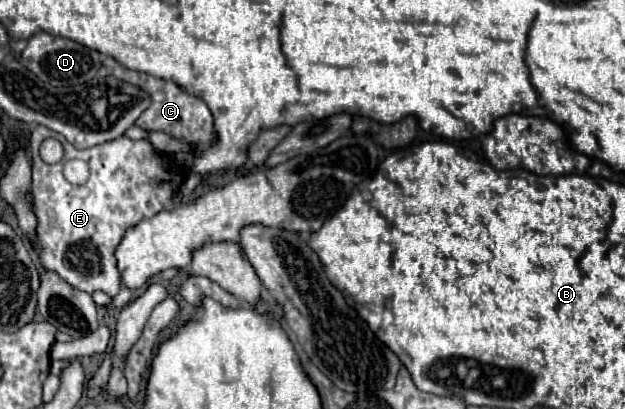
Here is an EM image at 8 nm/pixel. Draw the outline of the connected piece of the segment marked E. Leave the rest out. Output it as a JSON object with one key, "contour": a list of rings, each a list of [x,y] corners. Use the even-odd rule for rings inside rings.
{"contour":[[[34,126],[30,150],[32,150],[32,158],[34,158],[32,198],[34,198],[34,212],[38,216],[40,262],[42,262],[42,266],[48,268],[48,270],[54,270],[60,278],[64,278],[68,284],[72,284],[78,290],[84,290],[88,294],[92,294],[94,290],[102,290],[108,296],[116,296],[118,290],[122,288],[122,280],[120,280],[120,272],[116,268],[114,248],[118,246],[126,228],[138,224],[140,220],[146,220],[154,214],[158,214],[162,210],[174,208],[172,194],[180,188],[180,184],[184,180],[184,172],[178,170],[178,168],[164,168],[160,154],[152,148],[152,144],[148,140],[130,140],[126,136],[98,144],[98,146],[92,146],[92,148],[76,150],[70,142],[66,142],[66,138],[62,138],[62,134],[54,132],[46,126]],[[44,138],[56,138],[56,140],[62,142],[64,158],[58,164],[46,164],[38,156],[38,148],[40,148]],[[72,158],[80,158],[90,166],[90,178],[84,186],[70,184],[62,174],[66,160],[72,160]],[[110,184],[112,184],[112,202],[98,202],[98,188],[100,188],[100,192],[104,192],[104,188],[108,192]]]}

